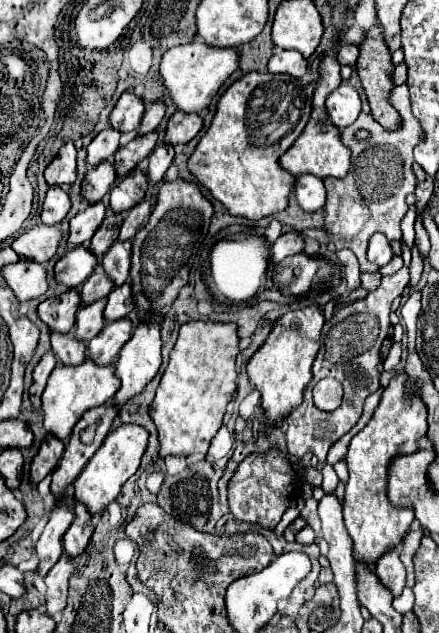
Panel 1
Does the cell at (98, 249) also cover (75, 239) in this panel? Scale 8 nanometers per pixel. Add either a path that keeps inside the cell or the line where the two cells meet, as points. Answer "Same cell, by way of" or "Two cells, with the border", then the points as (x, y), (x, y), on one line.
Two cells, with the border (86, 245), (94, 236), (94, 233), (96, 233), (98, 227), (100, 227), (100, 225), (102, 224), (107, 209)

